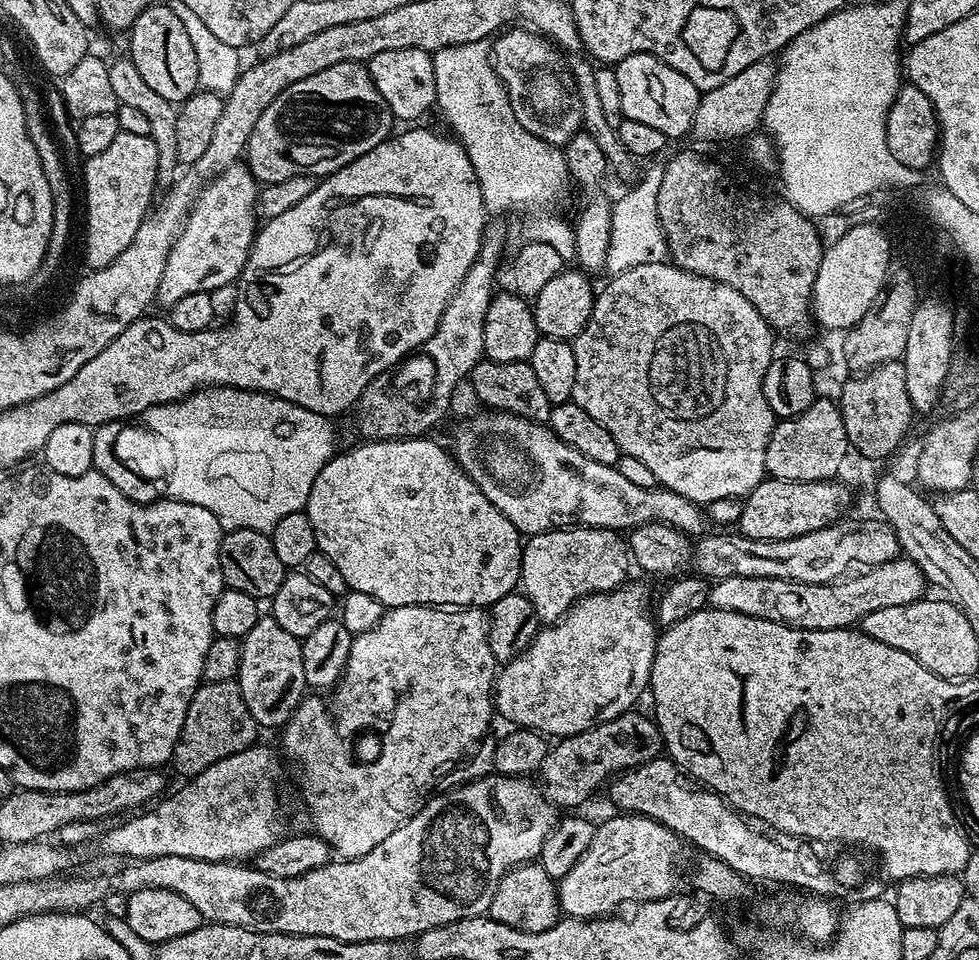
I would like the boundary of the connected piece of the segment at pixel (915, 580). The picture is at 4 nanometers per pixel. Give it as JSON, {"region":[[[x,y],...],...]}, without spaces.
{"region":[[[897,558],[885,564],[873,564],[857,572],[860,572],[857,576],[849,575],[847,578],[834,580],[831,584],[803,584],[802,582],[779,580],[778,578],[735,576],[734,578],[717,580],[711,585],[708,593],[708,604],[722,610],[734,610],[738,614],[750,614],[754,618],[766,618],[770,622],[789,624],[792,628],[834,630],[835,628],[851,628],[859,625],[860,620],[866,618],[866,614],[874,614],[874,610],[883,610],[885,606],[906,606],[925,595],[924,575],[913,560]]]}

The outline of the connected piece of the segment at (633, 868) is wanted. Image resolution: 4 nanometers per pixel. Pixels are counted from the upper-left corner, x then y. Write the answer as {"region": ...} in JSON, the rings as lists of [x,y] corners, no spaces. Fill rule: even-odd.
{"region":[[[616,814],[605,824],[596,824],[596,833],[586,848],[586,854],[558,882],[558,907],[565,917],[578,920],[603,918],[615,913],[619,904],[639,905],[645,900],[665,900],[677,891],[676,863],[680,860],[682,841],[675,832],[670,831],[649,816],[639,814]]]}

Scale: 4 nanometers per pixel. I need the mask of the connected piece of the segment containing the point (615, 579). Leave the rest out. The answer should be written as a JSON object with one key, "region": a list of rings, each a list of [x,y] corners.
{"region":[[[551,528],[549,532],[527,537],[522,548],[519,587],[531,602],[535,619],[547,626],[565,616],[569,608],[584,596],[613,592],[621,587],[629,579],[628,568],[628,542],[617,529]]]}

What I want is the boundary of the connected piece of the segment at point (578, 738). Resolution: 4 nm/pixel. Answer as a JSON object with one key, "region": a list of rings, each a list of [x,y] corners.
{"region":[[[624,712],[610,722],[563,737],[549,749],[540,776],[547,786],[547,795],[559,807],[584,803],[597,790],[598,785],[602,783],[602,786],[610,777],[657,759],[663,753],[660,728],[649,715],[646,717],[639,712]]]}

